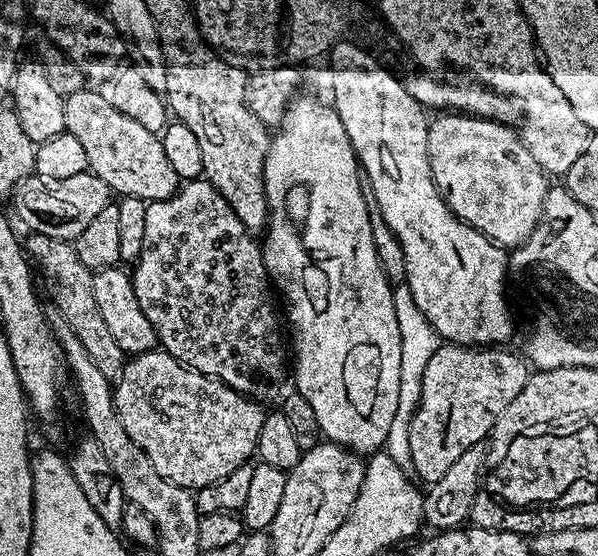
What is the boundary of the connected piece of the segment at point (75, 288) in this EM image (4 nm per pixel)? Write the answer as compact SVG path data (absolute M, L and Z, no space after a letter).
M31 235L25 241L24 247L32 261L33 267L42 271L42 276L46 279L46 292L50 295L53 311L59 312L72 326L72 334L80 338L84 350L88 350L92 363L102 371L104 378L111 382L117 381L125 367L128 356L120 350L116 343L116 338L108 331L104 318L100 315L100 306L96 306L96 294L92 294L92 282L94 281L92 270L80 262L76 254L73 243L69 240L57 240L47 236Z

